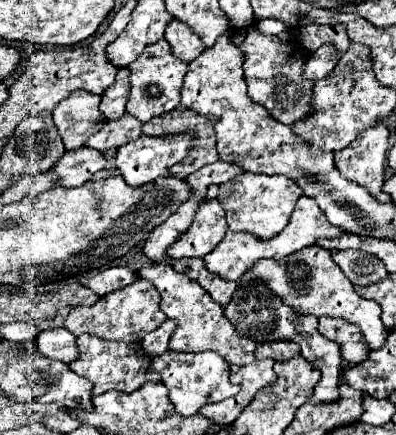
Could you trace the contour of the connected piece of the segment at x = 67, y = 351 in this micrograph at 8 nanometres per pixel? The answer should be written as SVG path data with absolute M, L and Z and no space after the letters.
M62 326L40 332L38 348L40 348L42 356L56 358L56 360L62 360L66 364L70 364L72 360L76 360L76 356L80 356L78 348L76 348L76 336L72 336Z

